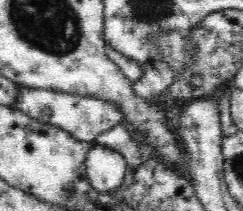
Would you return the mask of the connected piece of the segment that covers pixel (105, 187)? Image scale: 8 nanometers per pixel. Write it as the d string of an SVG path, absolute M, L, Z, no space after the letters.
M94 144L88 152L85 167L91 187L110 193L122 186L128 163L120 152Z

